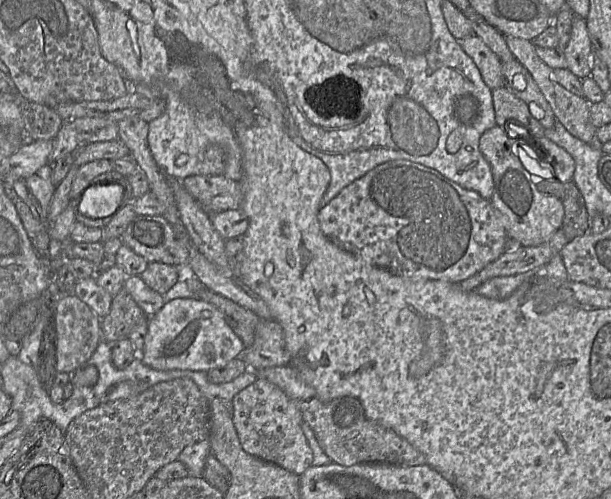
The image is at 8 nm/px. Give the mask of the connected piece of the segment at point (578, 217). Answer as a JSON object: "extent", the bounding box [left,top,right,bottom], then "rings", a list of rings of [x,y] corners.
{"extent":[539,180,588,241],"rings":[[[572,180],[565,183],[559,181],[544,183],[542,186],[539,184],[539,191],[557,197],[563,203],[564,218],[560,229],[564,231],[568,241],[588,232],[588,213],[583,195],[576,184]]]}

